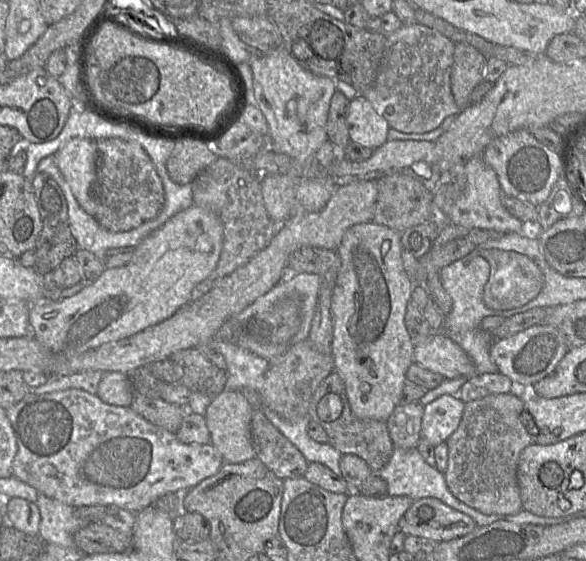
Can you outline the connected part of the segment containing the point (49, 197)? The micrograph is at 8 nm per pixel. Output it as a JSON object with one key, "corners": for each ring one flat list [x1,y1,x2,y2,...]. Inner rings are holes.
{"corners":[[37,172,30,180,43,220,48,225,68,223,67,202,58,183,49,175]]}

